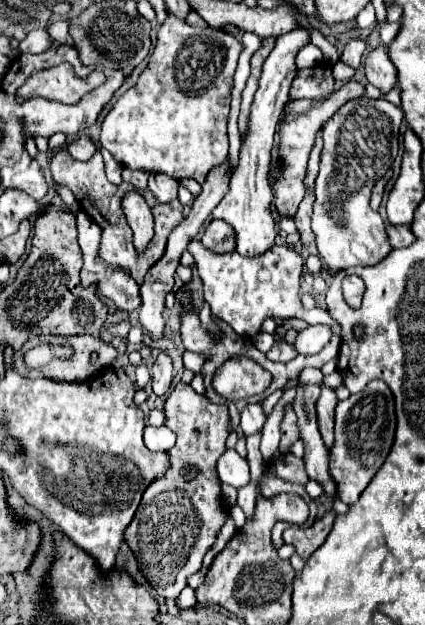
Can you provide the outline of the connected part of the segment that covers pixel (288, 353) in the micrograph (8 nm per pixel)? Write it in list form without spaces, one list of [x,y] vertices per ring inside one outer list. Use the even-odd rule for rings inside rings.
[[[275,343],[273,349],[267,353],[271,361],[291,361],[297,357],[297,349],[291,343]]]

